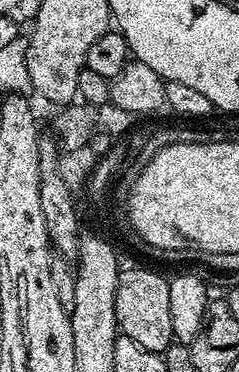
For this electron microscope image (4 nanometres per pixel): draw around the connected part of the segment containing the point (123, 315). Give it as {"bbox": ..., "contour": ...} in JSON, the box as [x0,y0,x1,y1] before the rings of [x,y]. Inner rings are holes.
{"bbox":[115,267,175,354],"contour":[[[124,267],[120,271],[115,313],[119,323],[118,331],[133,338],[137,346],[145,346],[145,350],[162,354],[175,340],[169,311],[169,279],[151,268]]]}

